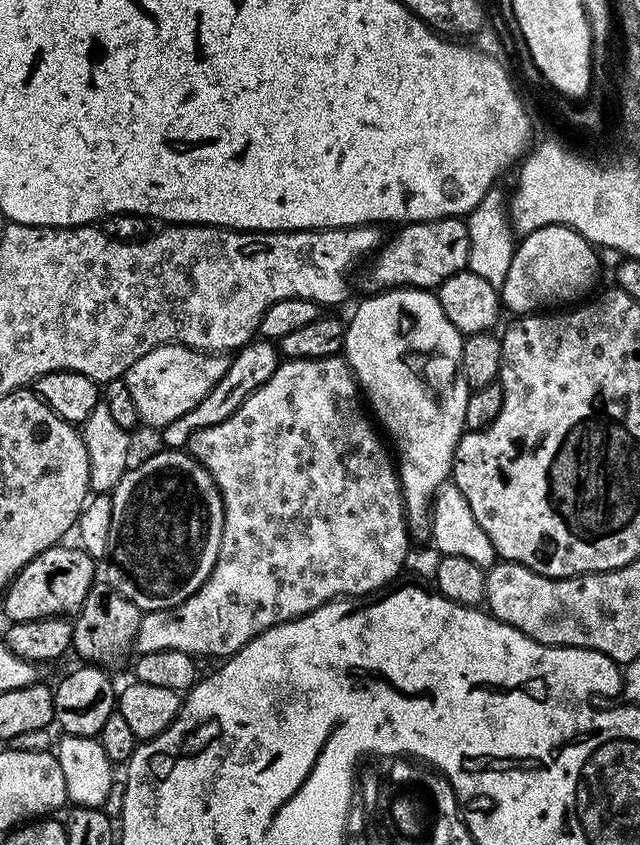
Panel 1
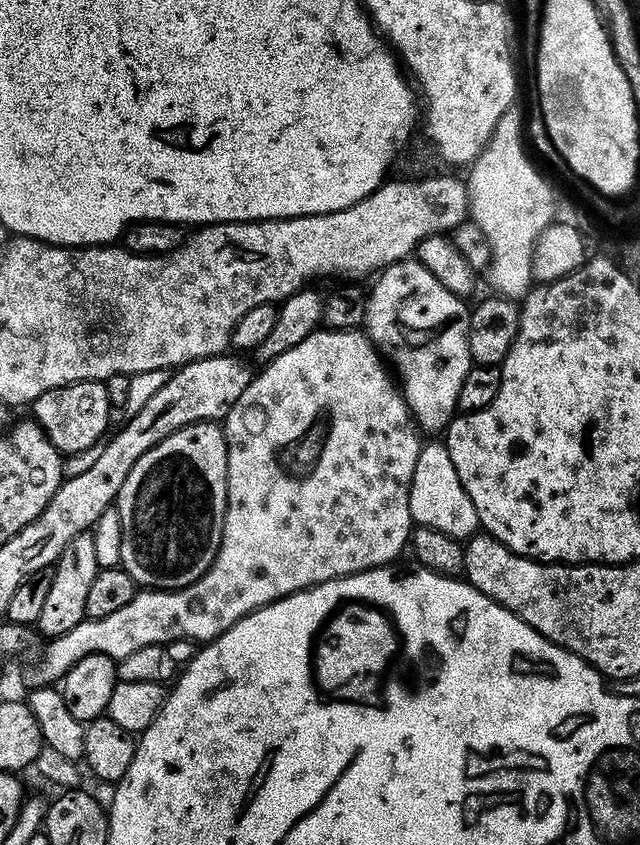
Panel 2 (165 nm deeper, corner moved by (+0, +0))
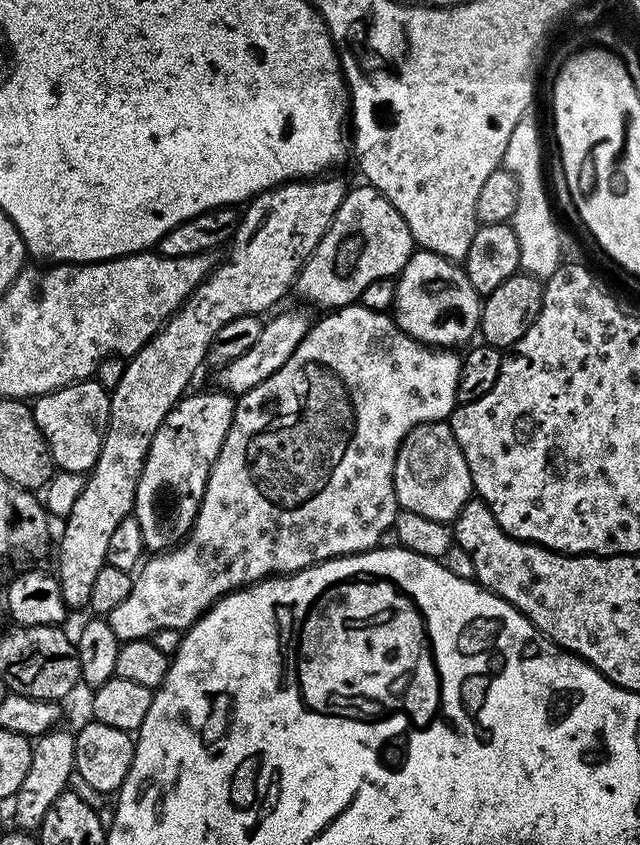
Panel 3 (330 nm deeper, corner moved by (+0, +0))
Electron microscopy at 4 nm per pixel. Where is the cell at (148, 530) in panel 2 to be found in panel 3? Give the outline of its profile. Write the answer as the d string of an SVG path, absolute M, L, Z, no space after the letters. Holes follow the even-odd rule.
M223 390L211 391L196 393L193 391L180 399L172 407L170 414L166 414L146 454L146 462L142 466L142 478L138 478L134 515L138 526L142 526L142 540L149 553L159 554L175 548L188 535L196 521L208 475L212 473L212 464L218 458L218 450L222 450L222 442L230 430L236 409L236 400L229 393Z

